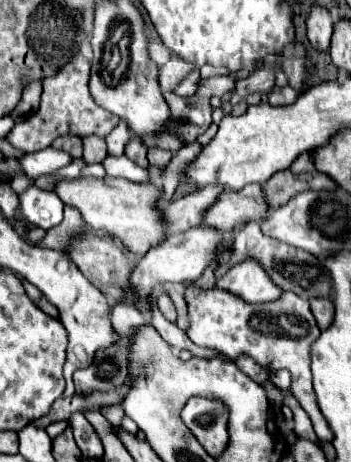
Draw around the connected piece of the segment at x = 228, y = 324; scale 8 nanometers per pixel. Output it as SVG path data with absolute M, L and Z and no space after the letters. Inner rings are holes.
M185 284L185 302L187 302L187 316L189 316L189 328L187 336L203 348L211 348L217 352L223 352L231 360L235 360L241 354L253 356L261 366L269 370L287 368L291 372L291 394L297 398L301 408L309 414L315 434L321 440L331 442L331 430L315 402L315 392L311 384L311 346L319 338L321 330L317 326L317 320L311 312L311 306L305 298L285 292L275 302L263 302L263 304L249 304L243 300L235 300L225 304L225 290L221 288L209 288L209 290L197 290L191 284ZM279 316L291 316L293 324L303 326L303 336L285 336L281 334Z

